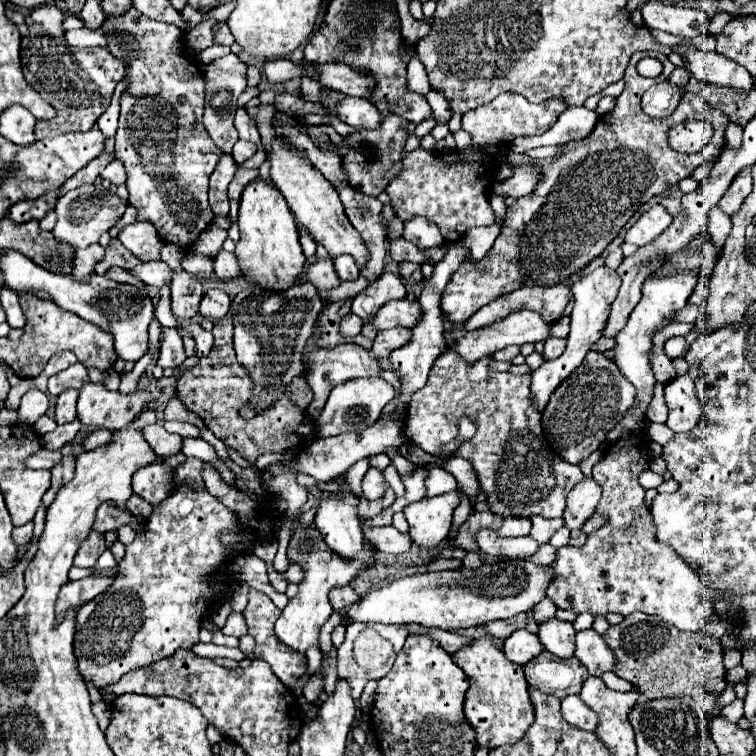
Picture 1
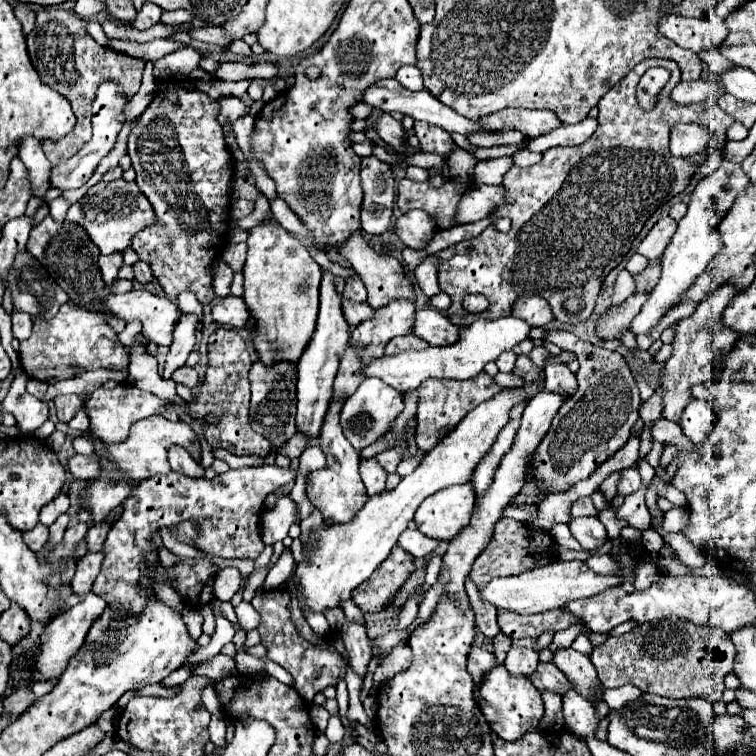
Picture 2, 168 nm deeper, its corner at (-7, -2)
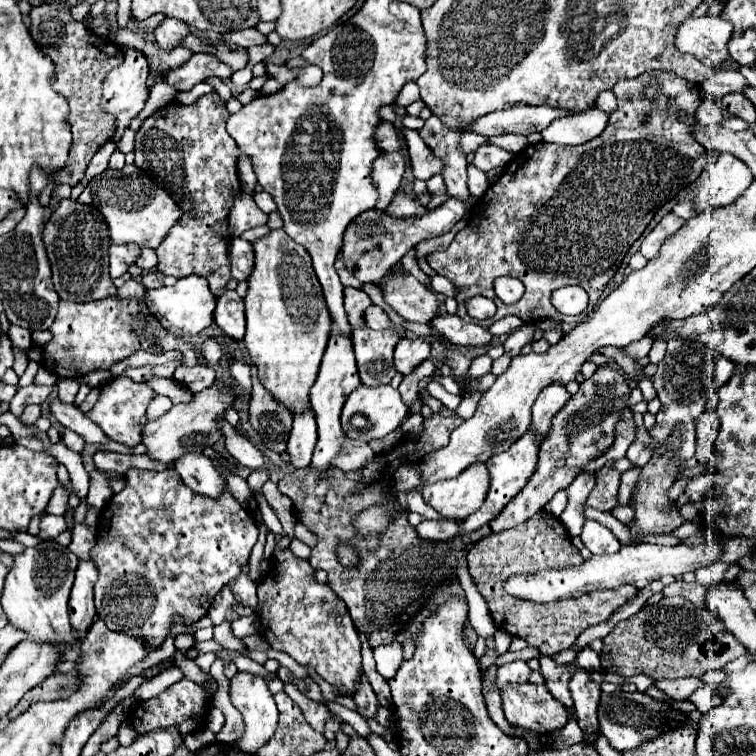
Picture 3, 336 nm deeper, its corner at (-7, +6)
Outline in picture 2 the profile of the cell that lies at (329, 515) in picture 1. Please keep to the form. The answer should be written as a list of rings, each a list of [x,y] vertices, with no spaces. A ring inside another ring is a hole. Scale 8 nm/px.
[[[331,401],[329,411],[325,415],[325,423],[321,429],[321,449],[327,455],[327,463],[323,469],[313,471],[307,477],[307,497],[309,501],[321,511],[323,519],[329,519],[331,523],[349,523],[361,509],[363,503],[367,503],[369,495],[363,487],[361,475],[359,475],[359,463],[361,457],[359,453],[351,447],[351,443],[345,439],[341,425],[339,425],[339,411],[341,411],[341,403]]]

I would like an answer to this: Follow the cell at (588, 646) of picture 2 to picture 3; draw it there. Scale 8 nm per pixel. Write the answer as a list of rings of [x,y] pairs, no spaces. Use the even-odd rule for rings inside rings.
[[[583,649],[577,653],[577,665],[583,667],[585,671],[593,673],[593,671],[599,671],[601,669],[601,663],[599,663],[599,655],[593,651],[593,649]]]

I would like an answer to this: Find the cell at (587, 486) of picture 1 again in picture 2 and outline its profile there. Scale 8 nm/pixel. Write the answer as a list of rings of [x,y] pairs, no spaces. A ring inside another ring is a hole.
[[[575,517],[569,521],[569,529],[585,549],[595,549],[607,539],[607,531],[599,517]]]

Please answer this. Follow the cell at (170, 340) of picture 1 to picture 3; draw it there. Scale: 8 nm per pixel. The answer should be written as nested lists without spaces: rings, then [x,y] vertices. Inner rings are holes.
[[[181,365],[175,371],[173,379],[179,381],[183,387],[187,387],[191,393],[199,393],[213,385],[215,371],[213,371],[213,367],[207,367],[207,365],[193,365],[193,367]]]

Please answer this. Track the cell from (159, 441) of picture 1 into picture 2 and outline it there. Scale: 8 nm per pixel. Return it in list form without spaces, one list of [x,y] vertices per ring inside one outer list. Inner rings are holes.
[[[179,445],[169,447],[167,455],[169,455],[169,465],[173,471],[185,473],[189,477],[203,477],[203,467],[197,465],[195,459],[187,451],[183,451],[183,447],[179,447]]]

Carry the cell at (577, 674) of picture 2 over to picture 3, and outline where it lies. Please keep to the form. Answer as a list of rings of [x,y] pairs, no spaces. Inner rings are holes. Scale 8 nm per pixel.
[[[577,669],[575,677],[569,683],[571,693],[573,693],[573,709],[575,709],[575,719],[579,723],[579,727],[585,733],[585,741],[587,737],[599,737],[599,723],[597,723],[597,703],[599,703],[599,683],[593,683],[589,679],[589,673],[585,669]]]

